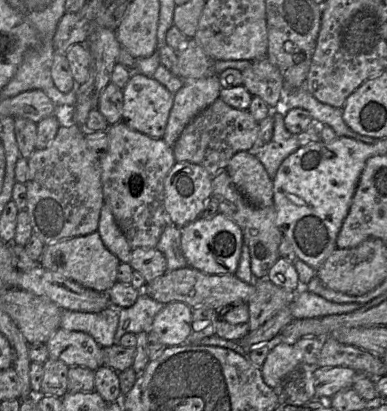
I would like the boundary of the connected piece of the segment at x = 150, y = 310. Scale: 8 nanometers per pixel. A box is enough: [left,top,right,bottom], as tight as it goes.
[114,289,164,344]

